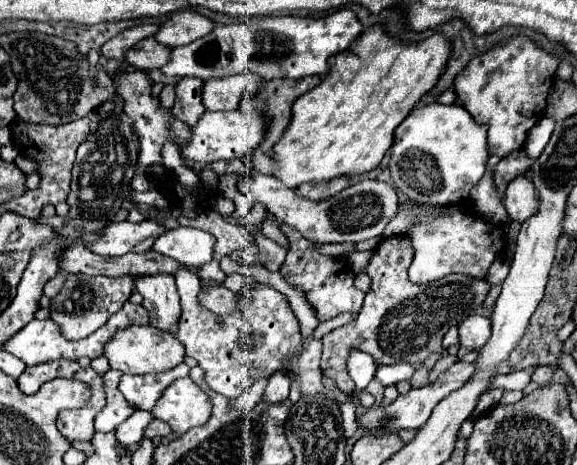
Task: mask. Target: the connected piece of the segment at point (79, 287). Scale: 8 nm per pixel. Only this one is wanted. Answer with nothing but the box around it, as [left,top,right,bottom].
[49,273,133,341]

